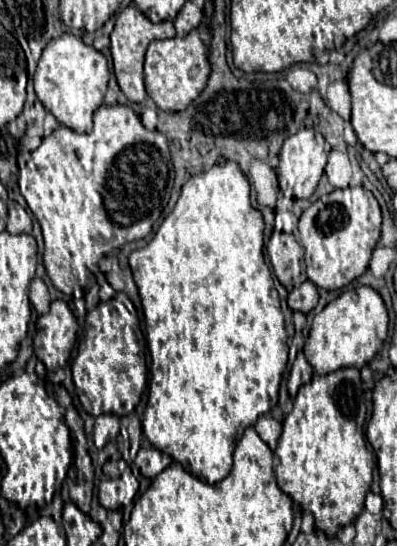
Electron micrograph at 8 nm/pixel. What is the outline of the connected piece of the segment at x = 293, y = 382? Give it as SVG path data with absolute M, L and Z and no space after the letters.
M298 352L296 360L294 360L294 364L292 364L292 370L290 370L290 378L288 378L288 392L290 392L292 398L296 396L296 392L298 392L298 388L300 388L302 384L306 384L306 382L312 380L312 374L314 374L312 366L310 366L308 360L304 358L304 354Z

